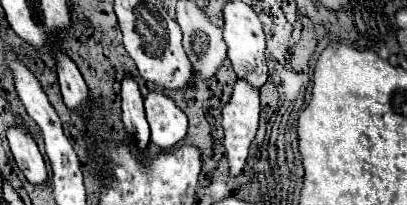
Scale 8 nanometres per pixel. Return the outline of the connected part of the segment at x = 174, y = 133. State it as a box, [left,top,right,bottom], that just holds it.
[144,91,188,151]

